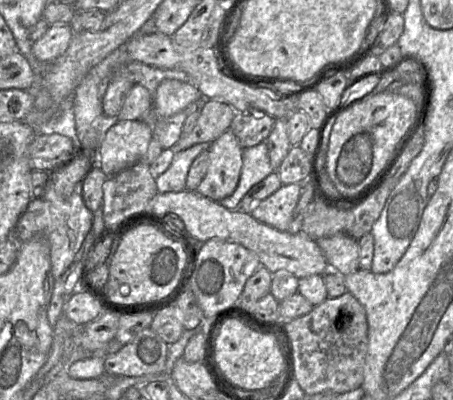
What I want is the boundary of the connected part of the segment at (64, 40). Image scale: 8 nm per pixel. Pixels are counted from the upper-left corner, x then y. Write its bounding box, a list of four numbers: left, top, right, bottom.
[32,23,73,62]

